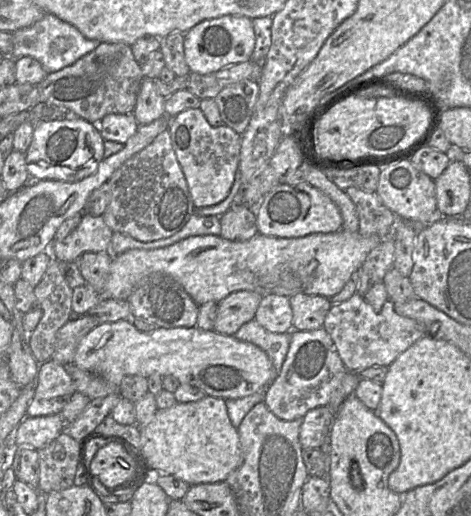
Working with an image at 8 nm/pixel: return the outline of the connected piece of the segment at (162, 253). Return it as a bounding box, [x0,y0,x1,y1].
[71,229,382,316]

